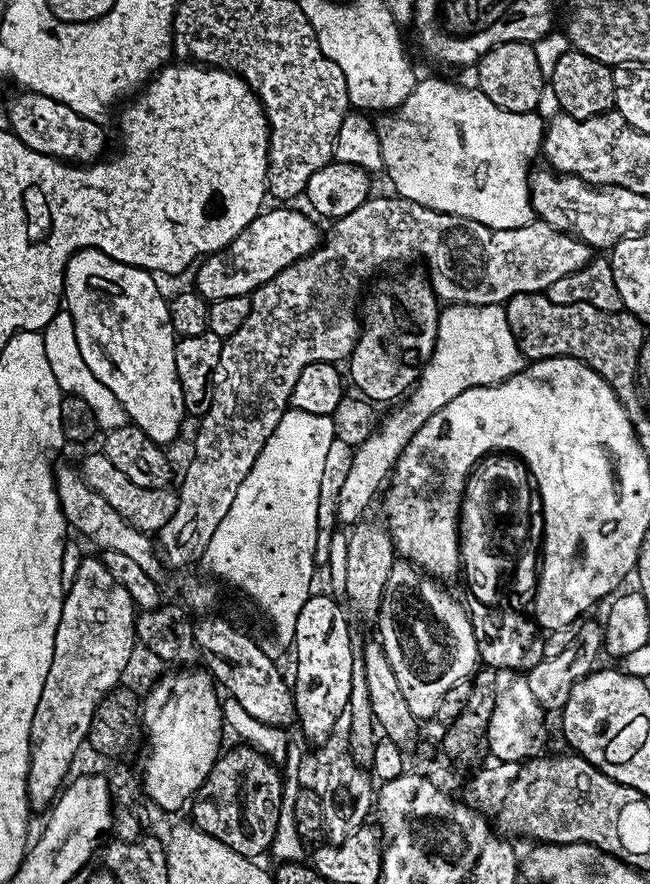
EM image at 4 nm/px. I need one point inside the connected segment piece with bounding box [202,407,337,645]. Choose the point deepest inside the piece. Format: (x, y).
(266, 546)

